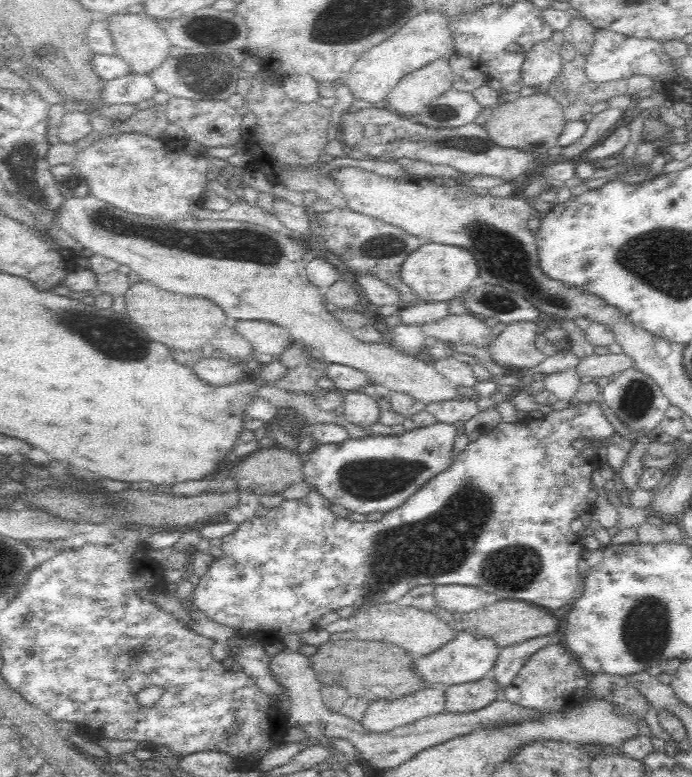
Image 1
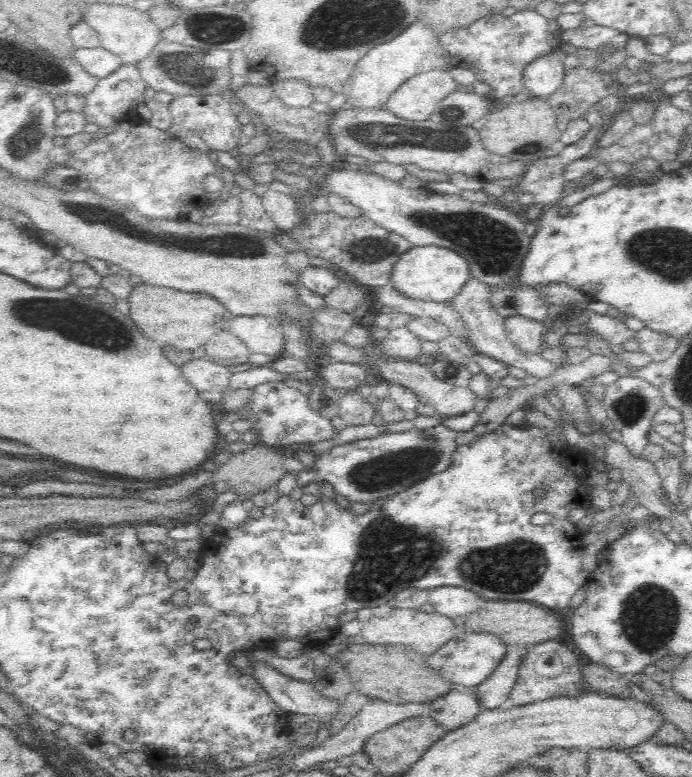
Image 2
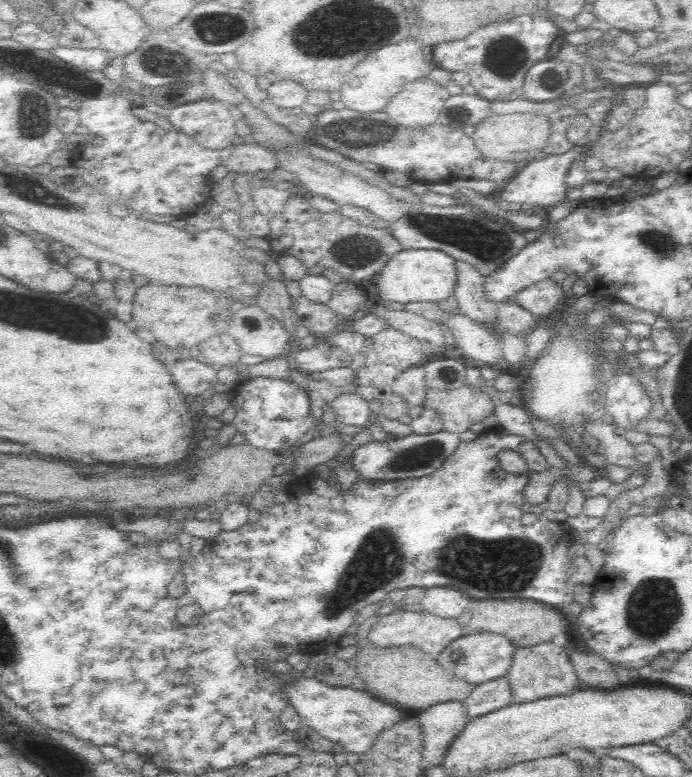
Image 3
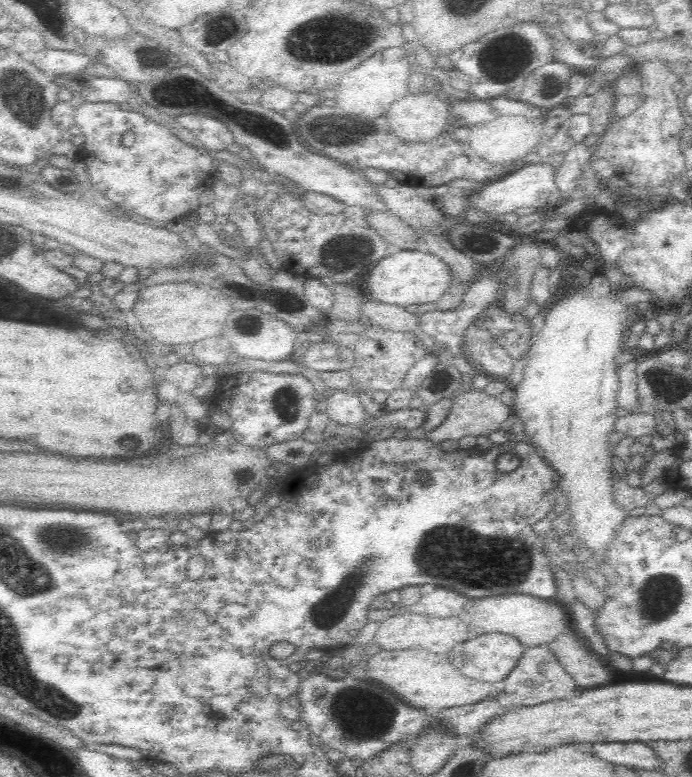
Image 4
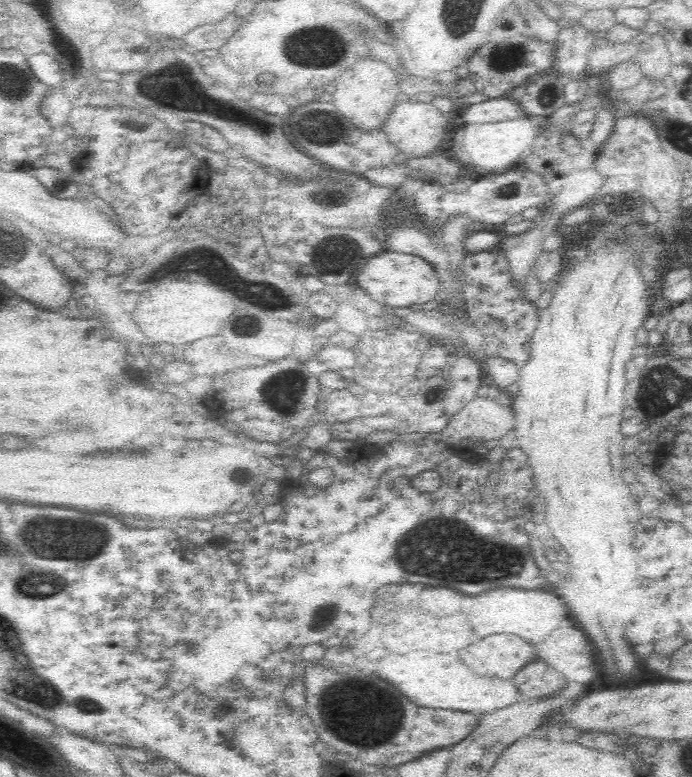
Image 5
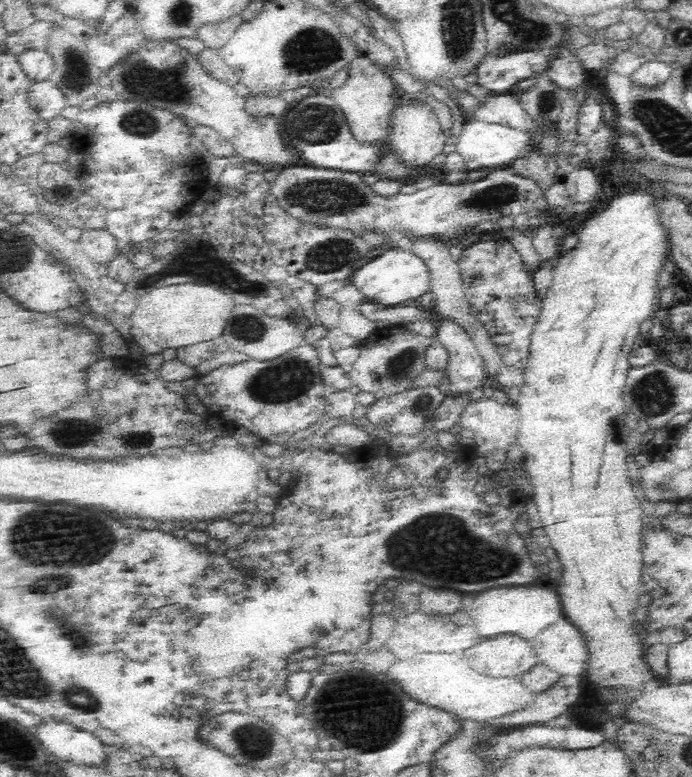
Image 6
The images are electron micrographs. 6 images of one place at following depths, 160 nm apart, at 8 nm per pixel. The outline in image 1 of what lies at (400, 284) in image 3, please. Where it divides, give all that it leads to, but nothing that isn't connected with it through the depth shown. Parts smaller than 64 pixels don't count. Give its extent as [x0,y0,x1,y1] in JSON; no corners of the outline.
[400,243,478,304]

